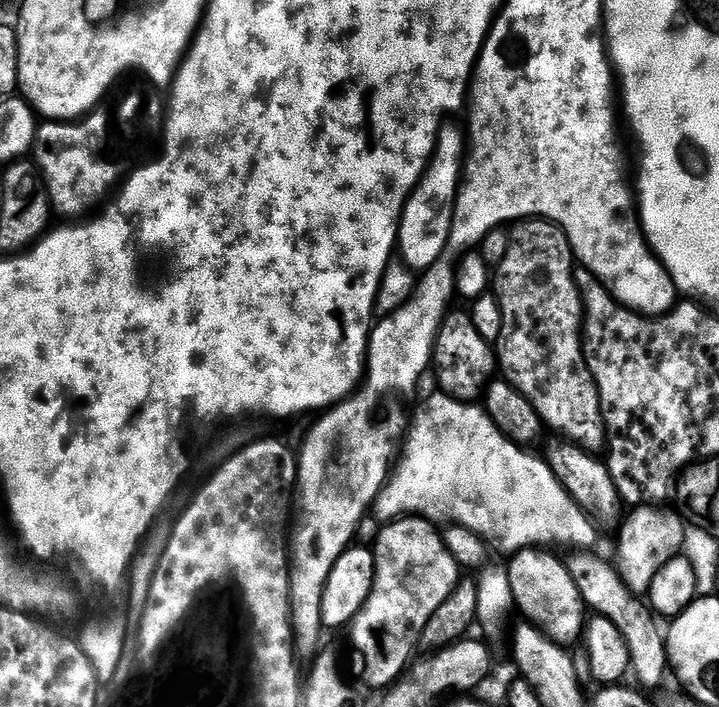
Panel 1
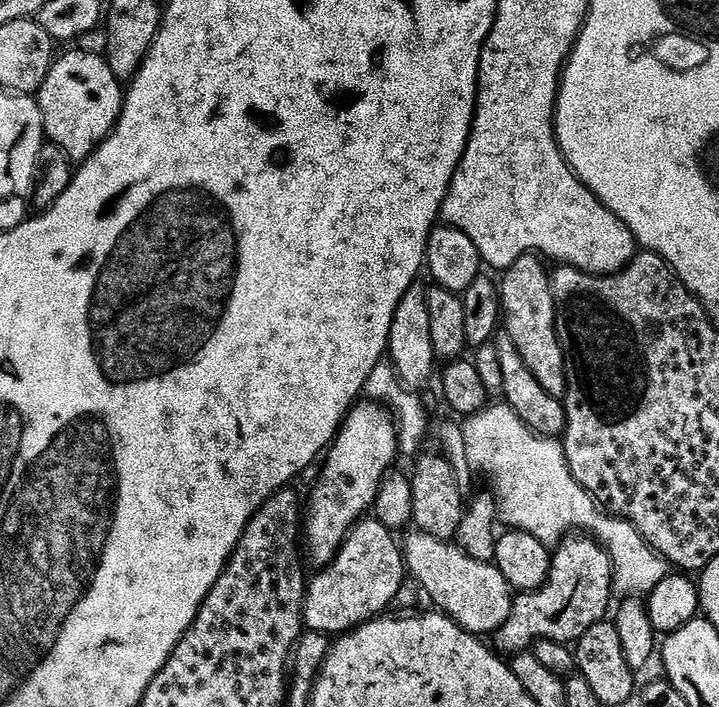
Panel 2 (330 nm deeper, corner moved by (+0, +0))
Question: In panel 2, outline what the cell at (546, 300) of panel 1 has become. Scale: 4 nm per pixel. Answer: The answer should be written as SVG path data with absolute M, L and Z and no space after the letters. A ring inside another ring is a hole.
M532 254L513 259L511 266L503 269L500 280L500 308L504 311L503 331L514 342L522 362L538 378L539 384L548 392L560 394L565 391L564 355L556 327L556 302L552 294L549 273Z

